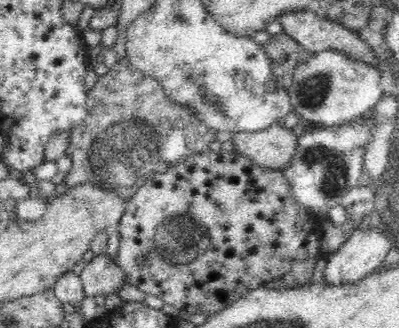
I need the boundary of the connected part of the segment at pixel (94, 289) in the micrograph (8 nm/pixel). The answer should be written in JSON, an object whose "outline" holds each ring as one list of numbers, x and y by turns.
{"outline":[[107,253,103,256,95,256,80,275,85,295,107,297,116,294,123,283,128,283,124,273,117,266,117,257,110,259]]}

